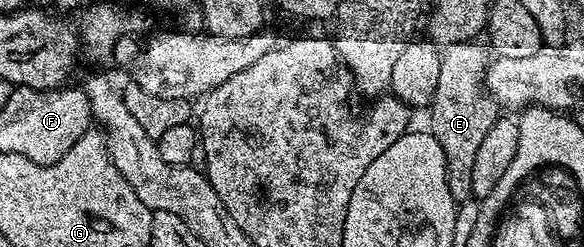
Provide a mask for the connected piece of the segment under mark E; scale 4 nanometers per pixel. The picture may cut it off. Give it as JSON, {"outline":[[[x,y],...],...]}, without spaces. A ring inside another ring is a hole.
{"outline":[[[480,41],[467,43],[455,43],[443,48],[440,60],[442,61],[442,73],[438,73],[438,89],[434,89],[434,97],[430,104],[432,111],[431,135],[436,138],[438,145],[442,145],[442,153],[446,157],[446,181],[450,185],[450,197],[454,197],[457,205],[473,198],[473,170],[474,160],[478,154],[478,145],[486,138],[490,125],[494,125],[496,119],[501,118],[502,111],[495,99],[484,90],[484,74],[490,62],[489,52],[480,44]]]}

